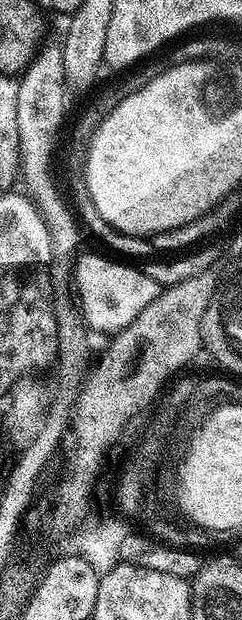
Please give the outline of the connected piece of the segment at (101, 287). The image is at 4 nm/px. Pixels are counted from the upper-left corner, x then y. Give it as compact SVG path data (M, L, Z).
M84 252L75 259L73 290L83 319L92 331L123 330L133 324L133 320L137 320L137 316L141 316L141 312L145 312L145 308L149 308L149 304L153 304L159 295L161 287L149 276L145 276L138 265L126 266L126 261L117 261L121 262L114 262L103 254Z

